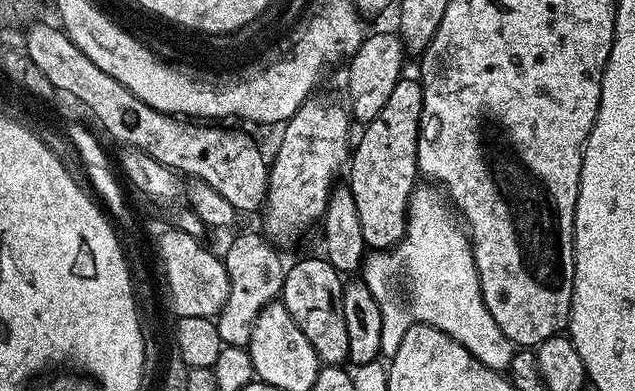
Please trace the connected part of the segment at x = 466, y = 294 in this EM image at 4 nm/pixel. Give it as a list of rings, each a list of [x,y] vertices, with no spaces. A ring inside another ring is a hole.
[[[414,187],[413,196],[409,199],[409,231],[405,239],[393,251],[381,250],[366,255],[360,270],[363,282],[381,307],[381,356],[393,357],[395,350],[399,350],[399,342],[403,342],[403,334],[407,334],[410,324],[416,322],[435,326],[435,330],[445,330],[476,360],[483,362],[483,366],[504,373],[512,369],[515,345],[497,329],[495,318],[491,318],[491,310],[487,310],[483,302],[479,274],[472,264],[473,250],[466,229],[459,223],[440,191],[421,187]],[[401,272],[405,275],[406,290],[413,295],[409,300],[409,312],[405,312],[401,305],[397,286]]]

